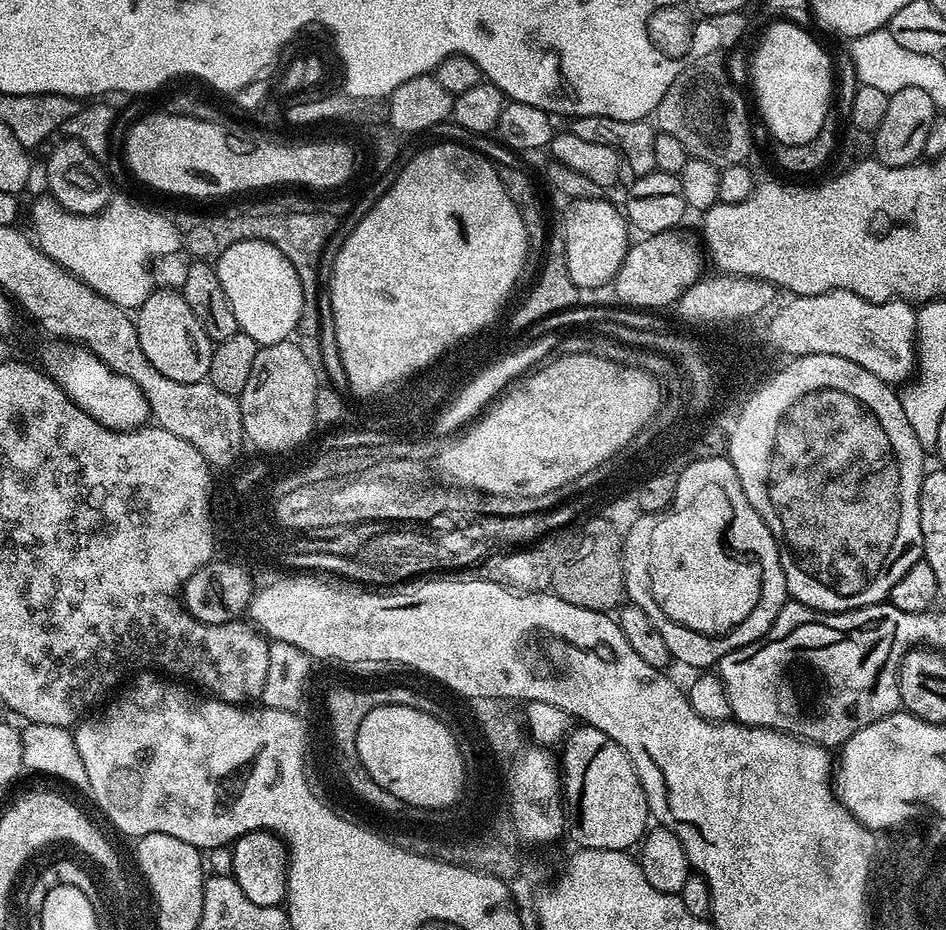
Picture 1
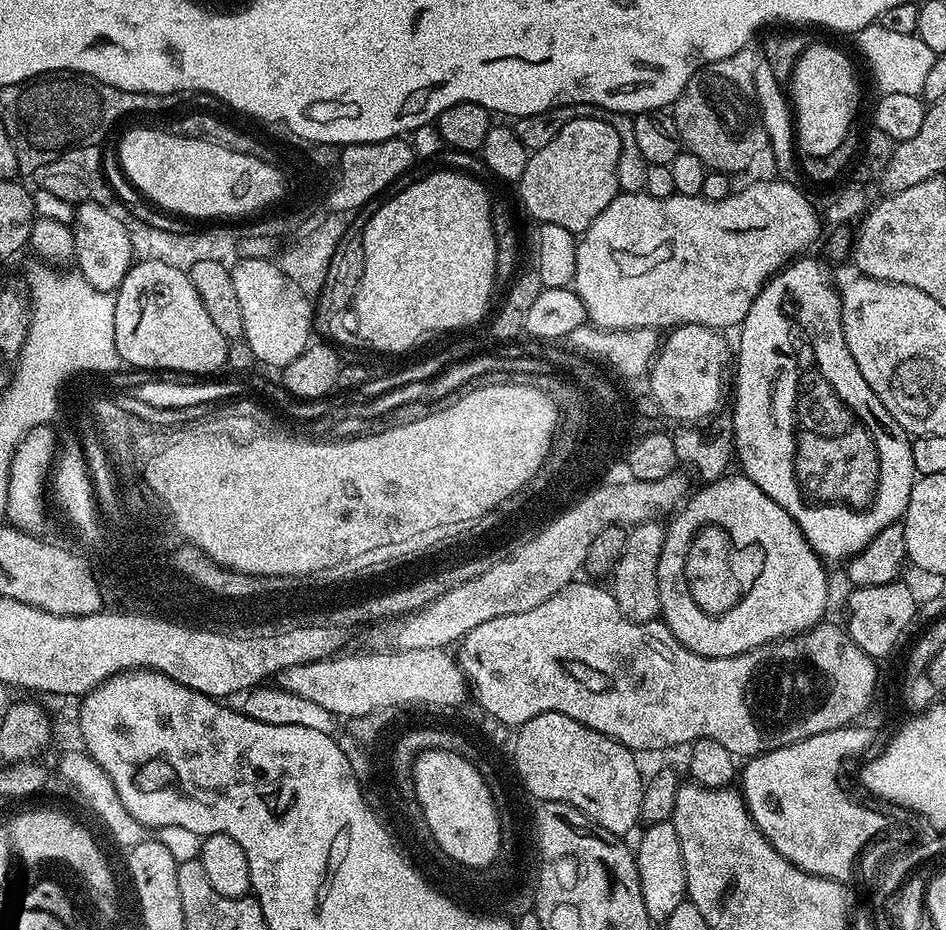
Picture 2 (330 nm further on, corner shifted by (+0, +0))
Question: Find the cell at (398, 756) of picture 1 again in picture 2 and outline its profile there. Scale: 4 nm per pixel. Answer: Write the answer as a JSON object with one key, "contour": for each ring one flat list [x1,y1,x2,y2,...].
{"contour":[[432,748,415,757,410,768,410,775,414,778,416,800,421,804,426,826,429,827,429,832,433,836,433,842,437,843,454,862,464,864,468,868,484,870,496,864,502,827,500,813,496,807,495,798,488,788,488,781,484,780,482,773,467,755]]}

